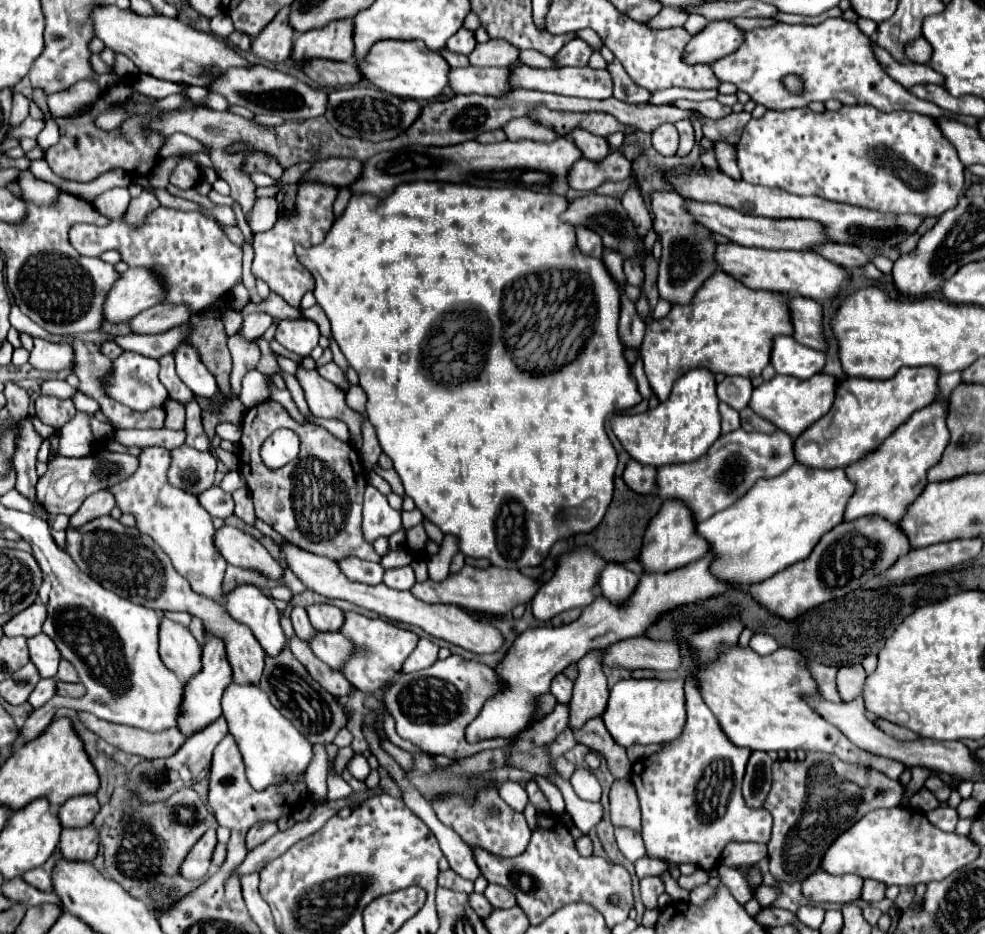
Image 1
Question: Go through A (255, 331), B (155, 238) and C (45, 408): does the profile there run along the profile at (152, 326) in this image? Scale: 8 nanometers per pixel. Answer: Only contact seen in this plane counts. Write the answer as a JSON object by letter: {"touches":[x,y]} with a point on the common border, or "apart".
{"A":"apart","B":{"touches":[177,306]},"C":"apart"}

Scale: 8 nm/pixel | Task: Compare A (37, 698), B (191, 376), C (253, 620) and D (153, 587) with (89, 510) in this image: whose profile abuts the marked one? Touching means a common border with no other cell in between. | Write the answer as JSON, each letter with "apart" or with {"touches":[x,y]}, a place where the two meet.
{"A":"apart","B":"apart","C":"apart","D":{"touches":[89,521]}}

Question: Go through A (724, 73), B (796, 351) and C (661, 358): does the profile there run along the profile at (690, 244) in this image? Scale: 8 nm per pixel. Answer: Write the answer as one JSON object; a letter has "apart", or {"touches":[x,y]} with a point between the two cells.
{"A":"apart","B":"apart","C":{"touches":[695,291]}}

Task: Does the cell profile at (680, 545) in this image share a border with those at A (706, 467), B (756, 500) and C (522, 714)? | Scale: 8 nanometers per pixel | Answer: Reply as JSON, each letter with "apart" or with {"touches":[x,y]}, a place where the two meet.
{"A":{"touches":[687,506]},"B":{"touches":[703,537]},"C":{"touches":[677,568]}}

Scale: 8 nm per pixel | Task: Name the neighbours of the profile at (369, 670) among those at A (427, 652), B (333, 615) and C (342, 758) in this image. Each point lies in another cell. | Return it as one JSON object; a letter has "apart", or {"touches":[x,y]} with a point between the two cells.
{"A":{"touches":[409,655]},"B":{"touches":[343,623]},"C":"apart"}

